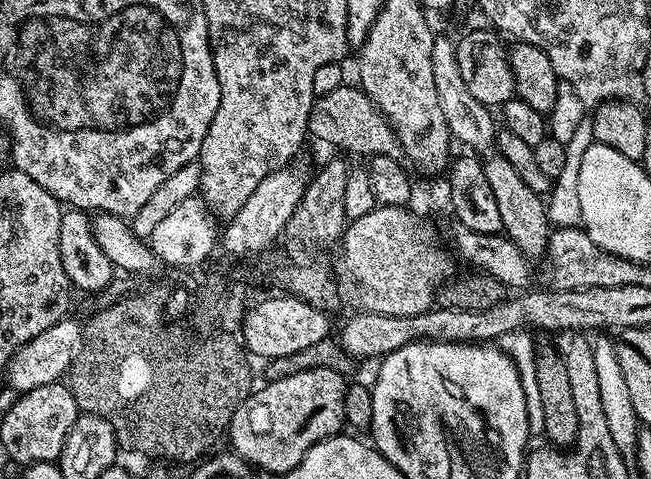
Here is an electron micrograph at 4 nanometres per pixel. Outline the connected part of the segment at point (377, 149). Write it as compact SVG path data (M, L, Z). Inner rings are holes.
M345 82L339 84L330 94L316 96L312 102L308 119L308 136L321 140L332 148L341 148L352 156L393 156L400 152L394 130L388 120L374 106L374 102L365 94L363 88Z

